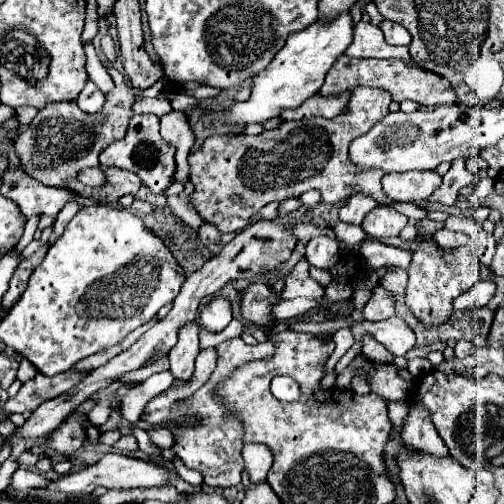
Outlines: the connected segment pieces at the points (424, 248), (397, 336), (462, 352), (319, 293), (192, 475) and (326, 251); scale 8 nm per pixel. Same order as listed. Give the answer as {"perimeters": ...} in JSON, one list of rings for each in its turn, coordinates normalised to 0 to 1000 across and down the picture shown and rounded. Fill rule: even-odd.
{"perimeters":[[[[831,486],[819,498],[819,518],[808,534],[808,542],[812,542],[812,565],[808,565],[808,581],[804,581],[808,609],[843,645],[883,641],[899,621],[899,605],[895,605],[899,593],[919,585],[923,577],[931,577],[942,565],[942,558],[950,558],[950,530],[954,530],[950,514],[942,506],[935,506],[935,498],[927,490],[907,490],[903,498],[895,498],[895,494],[871,494],[863,486]],[[875,502],[899,502],[899,506],[891,518],[883,518],[875,510]]],[[[772,629],[772,633],[748,637],[748,641],[732,641],[732,637],[700,641],[696,653],[700,653],[702,685],[694,690],[694,698],[687,698],[665,726],[669,744],[675,744],[692,720],[716,700],[720,661],[740,661],[744,673],[752,673],[752,681],[760,681],[776,700],[788,700],[796,708],[812,692],[823,688],[819,657],[792,629]]],[[[927,673],[907,677],[907,685],[903,685],[903,708],[907,708],[907,712],[931,708],[931,704],[938,704],[938,700],[942,700],[942,688],[938,688],[935,677],[927,677]]],[[[597,514],[581,538],[565,550],[565,573],[558,581],[558,593],[569,597],[569,593],[585,593],[585,589],[605,589],[605,593],[621,593],[621,597],[641,597],[645,589],[645,573],[621,558],[613,550],[613,538],[609,538],[613,522],[605,514]]],[[[347,907],[343,915],[343,927],[347,929],[353,942],[369,956],[381,962],[401,962],[403,946],[399,938],[371,931],[353,907]]],[[[645,462],[621,478],[609,482],[609,518],[633,534],[657,534],[669,518],[669,490],[673,474],[657,462]]]]}

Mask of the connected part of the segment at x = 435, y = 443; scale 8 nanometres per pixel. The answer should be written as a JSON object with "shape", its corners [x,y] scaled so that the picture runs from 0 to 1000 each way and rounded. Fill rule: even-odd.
{"shape":[[[812,796],[812,819],[804,827],[804,843],[800,843],[800,875],[804,883],[843,895],[843,899],[859,899],[859,903],[887,903],[891,891],[883,883],[883,875],[875,871],[871,855],[863,851],[863,843],[855,843],[855,823],[847,812],[839,812],[831,800]]]}

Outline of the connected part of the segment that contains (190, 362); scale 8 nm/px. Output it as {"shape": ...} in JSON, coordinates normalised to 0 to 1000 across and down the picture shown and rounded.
{"shape":[[[391,641],[367,645],[355,657],[355,677],[351,685],[335,696],[335,716],[339,716],[339,740],[351,752],[379,752],[383,736],[387,736],[387,708],[395,704],[399,688],[395,688],[395,669],[391,669],[395,653]]]}

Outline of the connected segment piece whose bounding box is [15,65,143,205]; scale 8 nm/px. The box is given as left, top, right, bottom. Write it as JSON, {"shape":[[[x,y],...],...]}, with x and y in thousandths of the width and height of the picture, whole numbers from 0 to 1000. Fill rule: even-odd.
{"shape":[[[208,129],[208,133],[228,161],[228,177],[208,188],[212,200],[208,200],[208,212],[200,216],[200,224],[173,228],[149,208],[149,200],[101,204],[101,208],[85,212],[73,224],[73,232],[62,240],[62,248],[54,248],[50,260],[38,268],[38,280],[30,280],[30,304],[42,319],[42,327],[50,331],[50,339],[65,355],[81,359],[85,367],[121,371],[125,363],[137,363],[137,371],[153,387],[181,391],[185,399],[192,395],[192,399],[224,407],[248,383],[268,387],[280,375],[284,363],[260,339],[248,339],[248,335],[236,335],[236,331],[204,331],[200,323],[192,323],[188,304],[200,304],[212,288],[248,272],[256,240],[264,232],[264,204],[268,204],[268,185],[252,169],[248,153],[228,133],[220,133],[220,129]],[[173,331],[196,331],[208,343],[208,367],[169,371],[165,363],[157,363],[153,347]]]}

